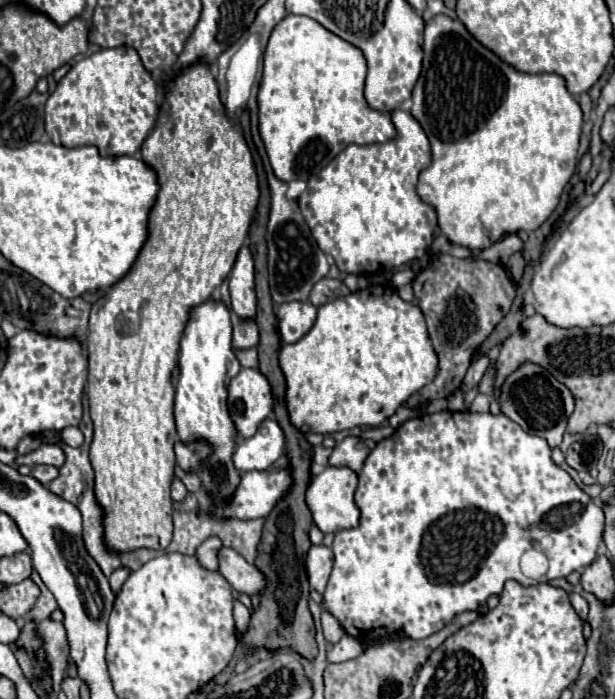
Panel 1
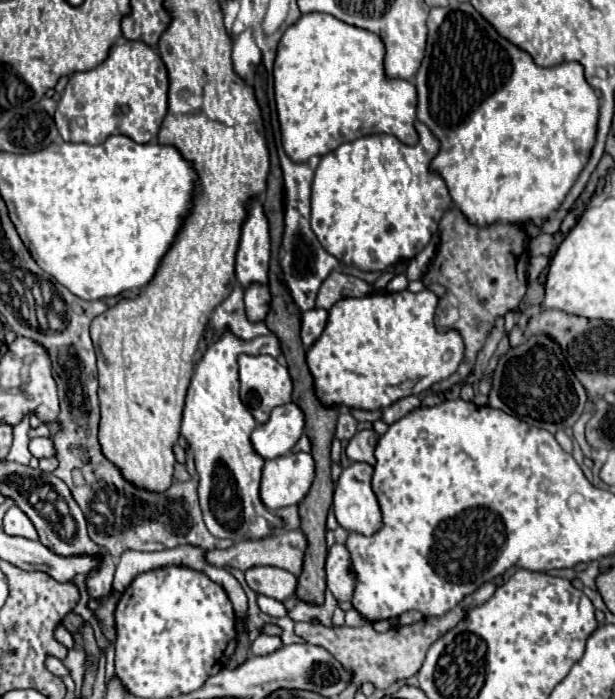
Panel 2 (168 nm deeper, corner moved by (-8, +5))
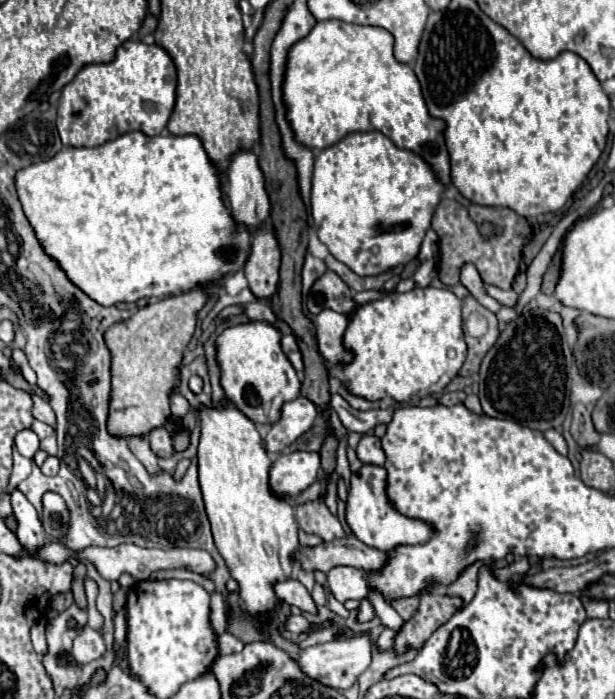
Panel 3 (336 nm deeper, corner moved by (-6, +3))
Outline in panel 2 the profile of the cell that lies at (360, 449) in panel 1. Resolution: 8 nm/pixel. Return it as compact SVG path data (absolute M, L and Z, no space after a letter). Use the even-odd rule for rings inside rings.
M359 431L355 433L355 437L349 441L345 453L351 461L363 461L363 463L369 463L373 465L375 463L375 457L373 457L373 451L375 451L375 445L379 441L379 435L373 433L373 431Z

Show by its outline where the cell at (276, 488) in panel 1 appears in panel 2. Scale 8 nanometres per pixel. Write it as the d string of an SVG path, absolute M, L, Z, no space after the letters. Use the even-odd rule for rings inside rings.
M289 453L269 459L261 475L261 501L267 509L297 505L313 483L313 457L309 453Z

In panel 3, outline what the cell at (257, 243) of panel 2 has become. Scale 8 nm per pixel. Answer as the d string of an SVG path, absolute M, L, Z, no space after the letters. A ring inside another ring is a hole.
M239 149L231 155L227 169L227 197L233 207L233 217L247 227L259 227L269 217L269 195L257 155Z

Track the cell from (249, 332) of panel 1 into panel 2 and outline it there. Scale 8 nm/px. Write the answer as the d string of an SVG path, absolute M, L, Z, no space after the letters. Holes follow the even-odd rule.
M251 285L245 289L245 313L247 319L253 323L263 321L263 317L267 317L267 309L269 309L269 289L267 285Z

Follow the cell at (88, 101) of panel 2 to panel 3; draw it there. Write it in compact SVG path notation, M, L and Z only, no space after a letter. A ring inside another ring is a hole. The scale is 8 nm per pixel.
M125 41L111 63L85 65L63 89L57 113L57 131L63 145L95 147L129 131L159 135L173 111L177 71L173 59L159 45Z

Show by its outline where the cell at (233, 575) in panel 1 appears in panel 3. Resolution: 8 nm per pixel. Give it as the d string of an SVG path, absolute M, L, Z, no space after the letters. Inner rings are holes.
M289 579L289 581L283 581L283 583L277 583L275 585L275 593L281 601L289 603L289 605L295 605L299 607L301 611L307 611L307 613L317 613L317 605L313 601L313 597L309 595L309 591L297 581L297 579Z

